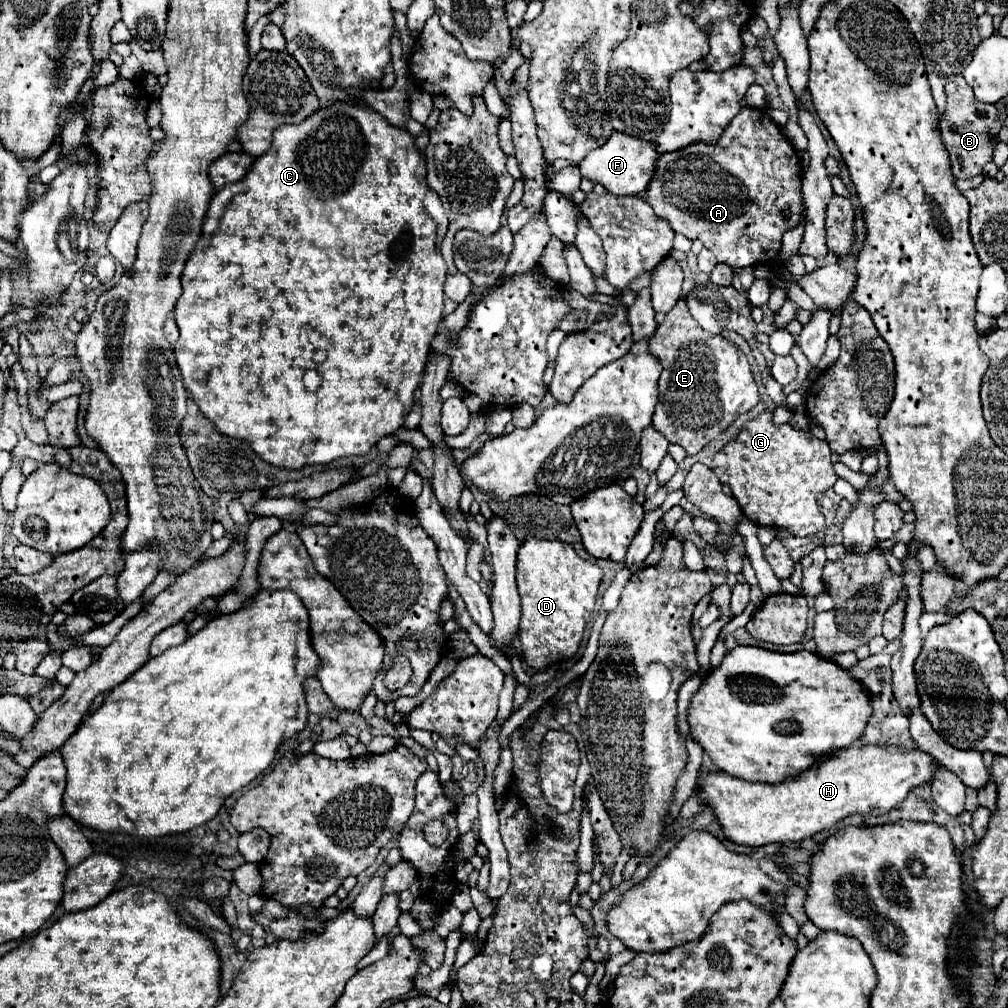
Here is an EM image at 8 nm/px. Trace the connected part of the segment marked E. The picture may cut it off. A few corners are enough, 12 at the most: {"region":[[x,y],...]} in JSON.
{"region":[[686,298],[648,352],[652,426],[696,454],[760,400],[732,340]]}

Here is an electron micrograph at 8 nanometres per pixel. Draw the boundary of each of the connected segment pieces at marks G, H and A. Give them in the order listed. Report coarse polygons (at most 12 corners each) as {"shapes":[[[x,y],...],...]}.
{"shapes":[[[750,420],[712,460],[742,512],[826,530],[838,478],[812,426]],[[856,742],[782,784],[700,778],[728,840],[802,842],[882,816],[944,766]],[[764,110],[660,154],[642,198],[734,272],[774,266],[802,164]]]}

